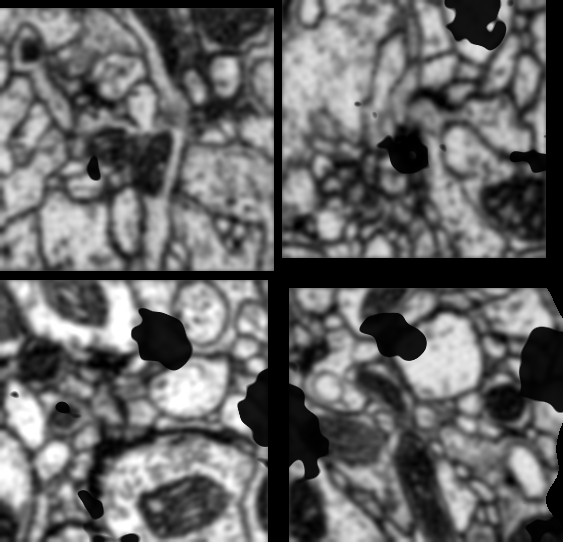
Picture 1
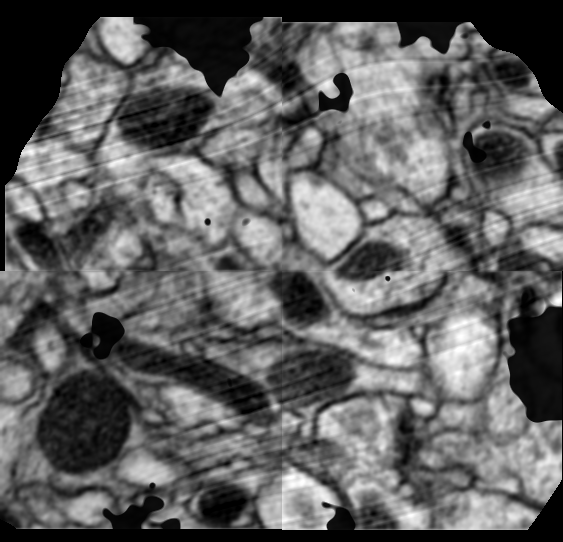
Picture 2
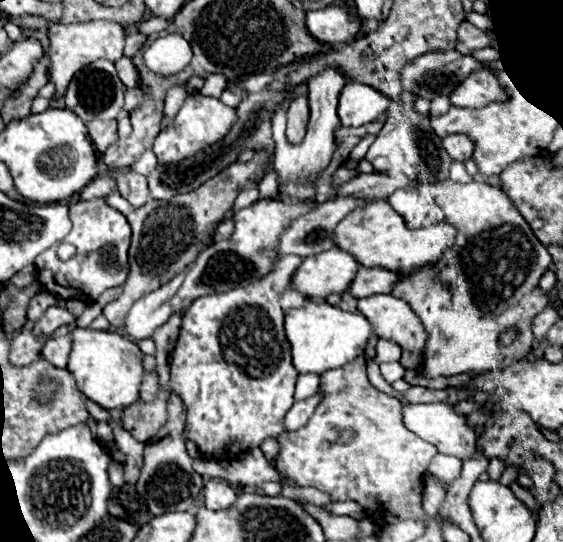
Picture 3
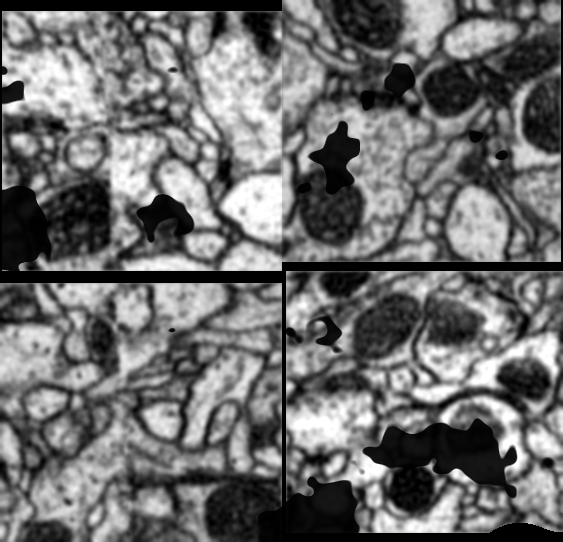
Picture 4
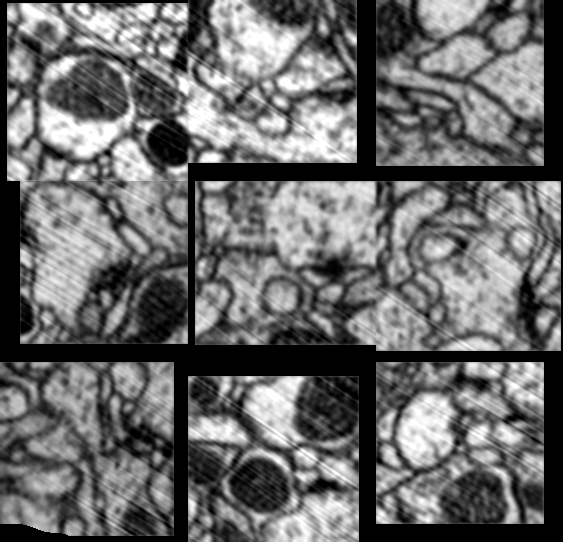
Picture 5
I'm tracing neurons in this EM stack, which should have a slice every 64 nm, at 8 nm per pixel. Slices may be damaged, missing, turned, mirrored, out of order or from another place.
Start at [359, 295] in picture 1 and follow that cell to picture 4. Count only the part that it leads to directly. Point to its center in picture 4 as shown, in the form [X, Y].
[528, 372]

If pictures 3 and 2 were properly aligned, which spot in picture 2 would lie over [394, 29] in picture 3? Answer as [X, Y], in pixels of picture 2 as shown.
[16, 278]

